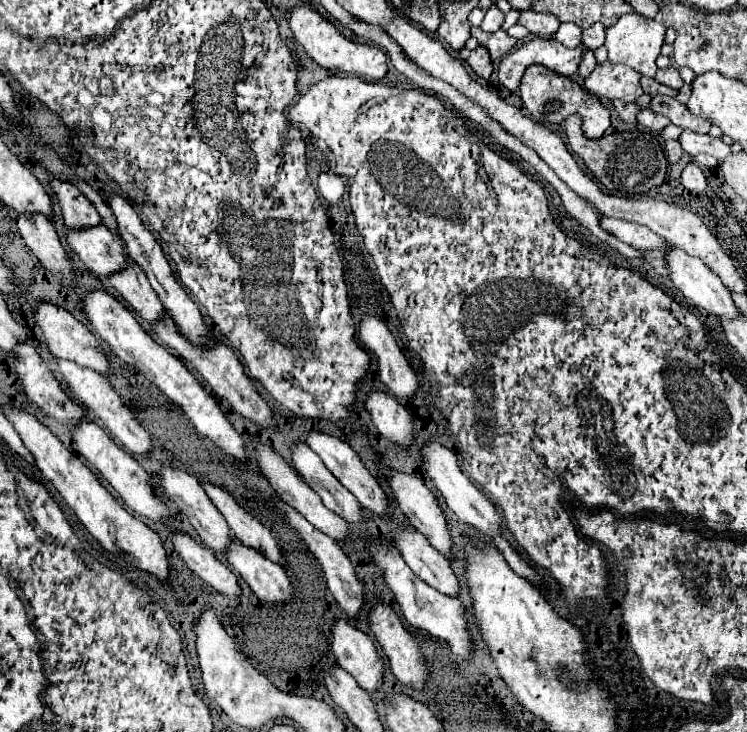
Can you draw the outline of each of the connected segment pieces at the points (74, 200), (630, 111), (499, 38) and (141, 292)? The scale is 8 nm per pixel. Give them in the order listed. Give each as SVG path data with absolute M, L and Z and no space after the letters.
M51 179L51 185L57 193L57 199L61 201L59 205L65 217L65 227L69 231L89 229L103 223L95 205L91 205L91 201L87 201L87 197L83 197L83 193L75 185L59 179Z
M613 101L613 105L615 105L615 109L617 109L617 113L619 113L619 117L623 119L623 121L627 121L627 123L637 123L637 113L641 111L641 107L633 101L633 103L625 103L625 101Z
M471 27L471 35L477 37L479 45L489 49L489 55L493 61L501 59L503 55L507 55L517 45L517 39L509 37L507 31L503 31L503 29L497 33L485 33L485 31L481 31L481 27Z
M131 261L125 271L111 275L109 281L141 319L145 319L151 325L155 325L157 321L163 319L165 309L163 309L159 297L155 295L155 291L151 289L147 277L143 275L141 267L135 261Z

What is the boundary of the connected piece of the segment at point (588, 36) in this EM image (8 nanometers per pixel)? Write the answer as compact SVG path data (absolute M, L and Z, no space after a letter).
M595 23L591 25L589 29L583 31L583 43L593 51L597 47L601 47L605 41L605 27L601 23Z

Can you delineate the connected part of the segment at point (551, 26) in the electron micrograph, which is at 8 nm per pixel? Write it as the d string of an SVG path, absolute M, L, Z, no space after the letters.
M521 11L521 19L519 19L519 25L527 27L533 35L539 35L539 37L551 37L561 21L551 15L551 13L535 13L535 11Z

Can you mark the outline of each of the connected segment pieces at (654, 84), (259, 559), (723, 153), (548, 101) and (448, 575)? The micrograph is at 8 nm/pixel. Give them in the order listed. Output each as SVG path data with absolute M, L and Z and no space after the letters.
M641 77L641 85L643 85L643 91L645 91L645 93L649 93L651 97L655 97L655 95L669 95L669 97L675 97L675 95L677 95L677 91L675 91L675 89L667 87L667 85L661 85L661 83L659 83L659 81L655 81L655 79Z
M239 539L229 545L225 559L261 601L287 603L295 597L295 587L287 573L259 551L247 549Z
M683 131L679 135L679 143L681 143L683 151L689 153L691 157L695 157L699 153L709 153L717 161L723 161L731 153L731 147L725 145L721 139L715 139L711 135L699 135L693 131Z
M529 65L523 81L521 81L521 99L525 109L529 111L529 115L539 121L539 123L563 123L569 115L579 113L583 119L583 133L587 139L599 139L603 137L605 129L611 125L609 121L609 109L599 101L599 97L587 93L583 89L583 85L579 85L577 81L573 81L571 77L559 75L543 65Z
M413 527L403 529L403 533L397 535L397 549L419 579L443 595L459 597L459 581L451 571L449 561L435 551L421 533Z

